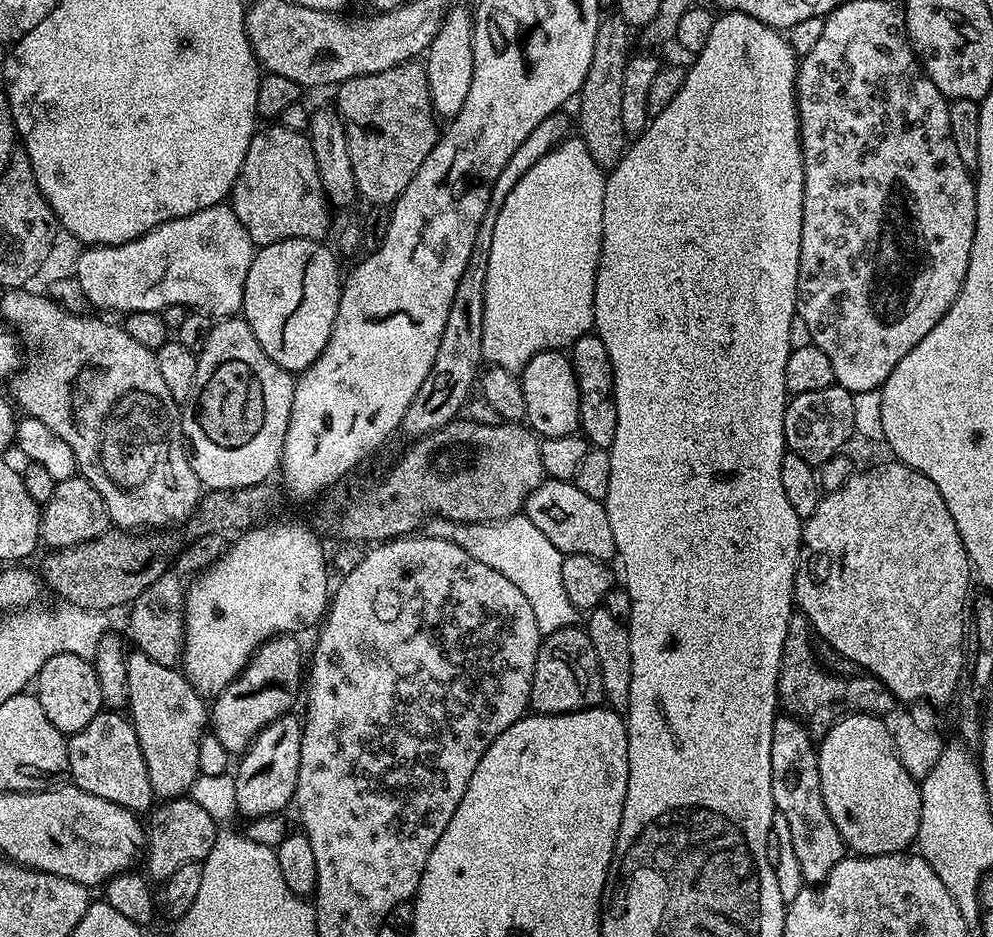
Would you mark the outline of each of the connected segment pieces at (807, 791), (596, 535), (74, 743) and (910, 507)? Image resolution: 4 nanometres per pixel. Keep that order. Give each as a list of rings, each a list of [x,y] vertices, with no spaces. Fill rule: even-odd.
[[[777,716],[770,742],[772,793],[779,819],[784,819],[783,827],[794,841],[794,854],[808,886],[823,884],[830,870],[834,870],[836,863],[846,855],[844,839],[838,834],[822,798],[817,751],[814,737],[803,720],[794,716]]]
[[[545,478],[524,499],[522,512],[523,515],[530,518],[530,522],[534,522],[534,526],[538,526],[538,530],[542,530],[542,534],[546,534],[546,538],[550,538],[550,542],[554,542],[554,546],[558,546],[558,550],[562,553],[589,556],[605,562],[612,562],[617,559],[614,530],[610,530],[610,518],[606,514],[603,503],[582,494],[582,490],[578,490],[578,486],[573,481]]]
[[[101,710],[89,725],[71,733],[67,742],[68,776],[75,787],[98,794],[98,798],[106,798],[106,802],[114,802],[137,814],[147,813],[153,807],[154,793],[146,758],[142,756],[132,721],[123,711]]]
[[[891,462],[892,464],[876,464],[873,468],[868,468],[865,472],[862,470],[856,470],[852,477],[845,482],[840,489],[836,489],[833,492],[827,493],[818,502],[818,506],[814,510],[814,514],[810,514],[803,521],[802,531],[800,534],[800,561],[796,563],[796,577],[794,577],[794,586],[792,587],[792,595],[794,597],[794,604],[797,609],[807,618],[811,631],[815,633],[817,637],[820,636],[833,648],[837,657],[843,658],[849,665],[854,666],[857,664],[857,669],[863,670],[867,675],[876,677],[877,680],[882,681],[884,685],[889,688],[896,697],[897,701],[903,702],[904,700],[908,704],[912,704],[915,700],[933,700],[936,704],[944,704],[948,699],[957,695],[958,689],[962,684],[962,677],[966,672],[966,660],[964,664],[964,620],[966,624],[966,609],[970,604],[970,596],[968,600],[968,579],[971,581],[974,576],[974,569],[968,562],[968,555],[966,554],[966,546],[962,542],[962,538],[958,534],[958,526],[954,526],[954,518],[950,514],[950,510],[946,510],[946,502],[942,498],[942,494],[938,490],[938,486],[934,482],[930,482],[930,478],[926,478],[926,474],[922,474],[918,470],[914,470],[910,466],[901,464],[899,462]]]

